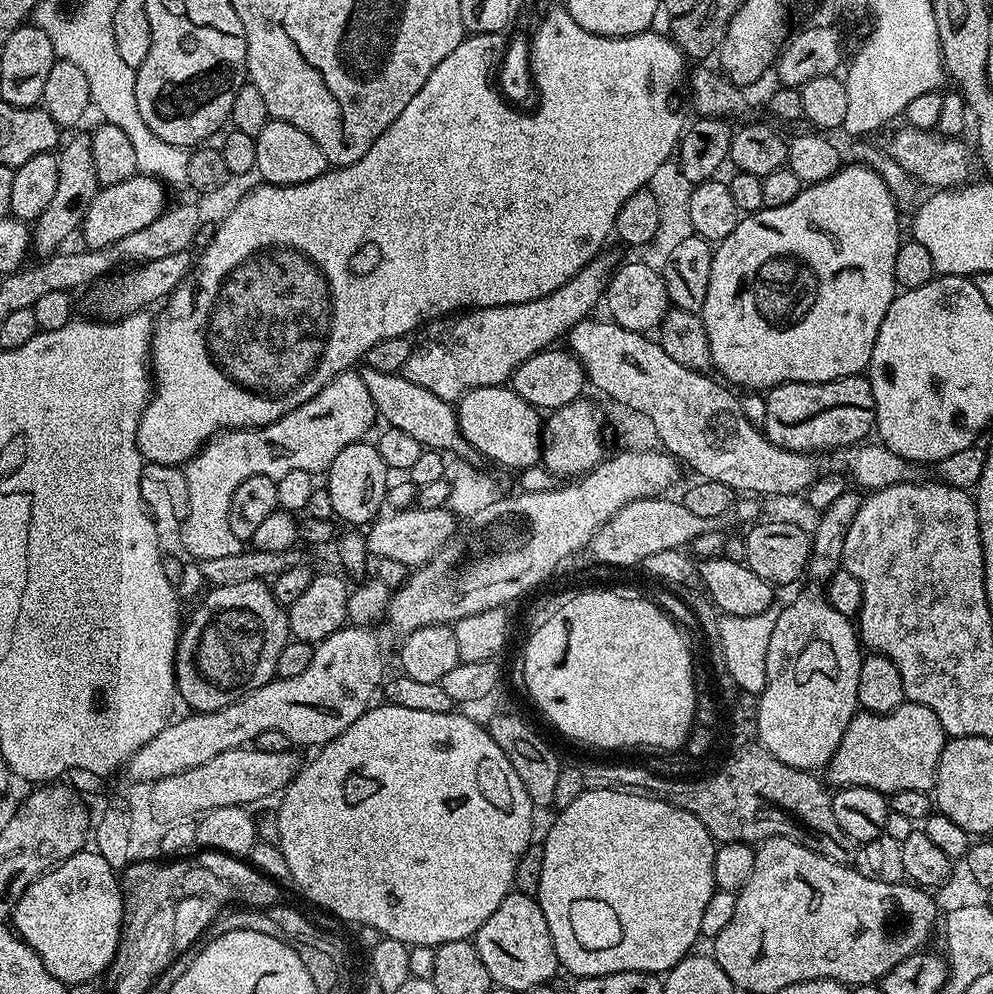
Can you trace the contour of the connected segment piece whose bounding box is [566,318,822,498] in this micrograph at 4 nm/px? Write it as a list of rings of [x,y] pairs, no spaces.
[[[596,319],[578,322],[578,326],[570,329],[566,337],[567,351],[576,356],[584,367],[587,383],[591,387],[593,384],[598,391],[605,392],[610,399],[617,400],[624,410],[646,414],[654,422],[659,447],[681,461],[685,469],[694,468],[699,479],[723,482],[737,494],[755,494],[760,498],[769,498],[807,493],[821,475],[822,469],[816,465],[815,455],[779,448],[777,444],[770,442],[763,431],[752,424],[750,418],[746,418],[740,405],[740,396],[731,387],[722,388],[719,379],[711,380],[704,372],[695,372],[682,366],[682,362],[674,362],[674,358],[670,358],[670,354],[666,354],[666,350],[662,350],[662,346],[651,335],[626,330],[607,319]]]

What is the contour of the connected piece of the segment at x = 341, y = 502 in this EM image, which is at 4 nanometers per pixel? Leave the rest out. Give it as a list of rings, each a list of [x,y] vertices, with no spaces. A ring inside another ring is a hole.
[[[361,442],[346,446],[346,450],[342,450],[326,469],[327,476],[330,502],[334,502],[336,516],[344,519],[348,526],[367,526],[381,515],[390,487],[390,470],[386,462],[382,462],[382,454],[378,454],[375,443]]]

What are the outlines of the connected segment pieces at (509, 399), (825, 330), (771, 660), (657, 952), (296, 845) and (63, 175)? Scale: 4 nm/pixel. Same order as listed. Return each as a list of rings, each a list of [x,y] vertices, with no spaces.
[[[486,386],[466,393],[455,405],[458,426],[476,454],[501,464],[504,468],[521,470],[539,465],[542,460],[542,416],[527,404],[511,386]]]
[[[864,162],[853,163],[849,168],[848,165],[841,167],[839,172],[822,182],[801,187],[798,198],[794,198],[794,202],[786,202],[786,206],[762,207],[757,212],[747,213],[730,235],[715,245],[710,266],[710,286],[706,290],[706,306],[702,315],[706,336],[710,338],[712,368],[720,371],[719,375],[729,385],[740,390],[771,390],[780,384],[821,384],[841,380],[847,376],[861,375],[867,369],[870,354],[874,350],[874,338],[878,338],[878,326],[882,326],[886,310],[890,310],[892,299],[898,295],[894,262],[902,243],[902,213],[896,208],[895,197],[886,182],[875,169]]]
[[[823,591],[800,592],[788,605],[783,605],[778,614],[778,622],[774,622],[774,634],[770,634],[770,646],[766,646],[766,686],[758,693],[756,705],[754,732],[760,735],[759,743],[763,748],[770,754],[774,754],[774,758],[778,758],[778,762],[786,762],[786,766],[801,768],[803,772],[815,773],[817,770],[827,769],[842,742],[842,736],[846,734],[846,726],[850,726],[850,722],[856,717],[858,711],[856,699],[858,698],[858,674],[860,673],[861,659],[862,645],[857,625],[849,617],[838,614],[838,610],[834,610],[834,606]]]
[[[592,786],[584,791],[570,806],[555,813],[556,821],[542,837],[544,853],[542,854],[542,882],[538,882],[536,901],[540,904],[542,914],[546,914],[546,926],[550,926],[550,938],[554,942],[556,959],[559,967],[573,972],[573,977],[605,976],[615,972],[655,972],[667,974],[681,959],[693,951],[696,940],[701,939],[702,913],[706,911],[706,902],[717,892],[714,878],[714,854],[717,841],[702,826],[694,814],[682,810],[665,800],[656,800],[635,790],[625,790],[619,786]]]
[[[387,702],[378,704],[369,707],[349,728],[342,730],[338,738],[323,745],[317,751],[320,753],[305,768],[303,765],[297,771],[279,797],[280,808],[275,809],[278,838],[282,854],[286,854],[286,863],[290,865],[291,883],[300,887],[300,892],[306,899],[333,912],[338,919],[349,920],[352,926],[365,924],[378,930],[381,937],[409,946],[435,946],[475,937],[482,922],[486,922],[486,918],[490,918],[490,914],[498,910],[502,898],[513,891],[518,862],[522,854],[526,854],[528,845],[533,843],[534,809],[526,794],[526,786],[522,786],[522,778],[518,778],[514,766],[510,766],[510,758],[502,754],[498,742],[490,738],[483,723],[479,724],[468,716],[459,716],[459,711],[456,710],[446,714],[430,714],[430,710],[406,710],[406,706],[394,706]]]
[[[91,135],[72,136],[67,140],[68,137],[63,141],[62,147],[56,156],[56,161],[58,162],[58,187],[54,189],[54,199],[50,201],[50,206],[46,206],[46,210],[42,210],[42,214],[38,214],[38,218],[30,228],[30,248],[33,253],[37,252],[37,257],[40,258],[51,256],[61,251],[67,245],[64,243],[75,232],[77,235],[81,231],[84,222],[84,210],[87,208],[89,202],[96,197],[96,193],[101,187],[98,178],[94,174],[94,154],[90,151]]]

